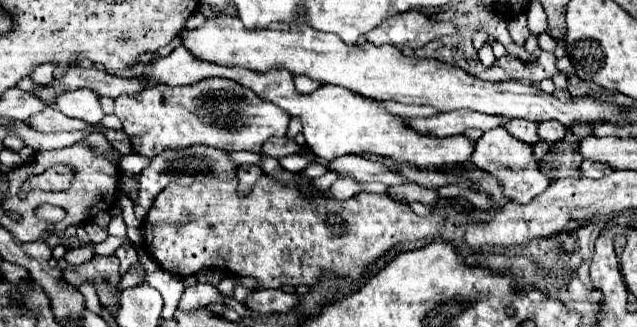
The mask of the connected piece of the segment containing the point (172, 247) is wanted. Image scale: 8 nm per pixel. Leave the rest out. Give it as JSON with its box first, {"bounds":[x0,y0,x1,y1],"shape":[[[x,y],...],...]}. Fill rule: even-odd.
{"bounds":[145,174,445,288],"shape":[[[261,174],[247,196],[239,194],[237,178],[211,178],[207,182],[193,182],[185,186],[169,184],[161,194],[157,194],[145,218],[145,248],[163,270],[181,278],[197,274],[199,270],[217,268],[227,274],[251,276],[261,288],[281,288],[283,284],[315,286],[321,282],[323,272],[331,270],[337,278],[353,284],[365,276],[369,266],[397,244],[435,238],[445,228],[443,216],[417,216],[409,204],[393,200],[387,194],[359,192],[349,200],[337,200],[329,196],[329,190],[317,190],[305,174],[293,176],[301,178],[301,184],[309,184],[313,188],[313,196],[301,192],[297,180],[281,180],[273,174]]]}

